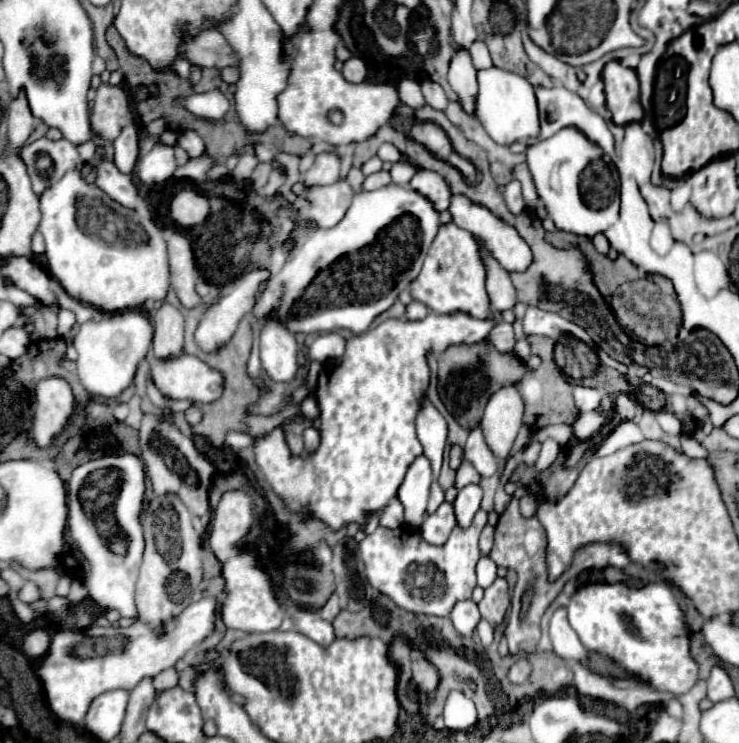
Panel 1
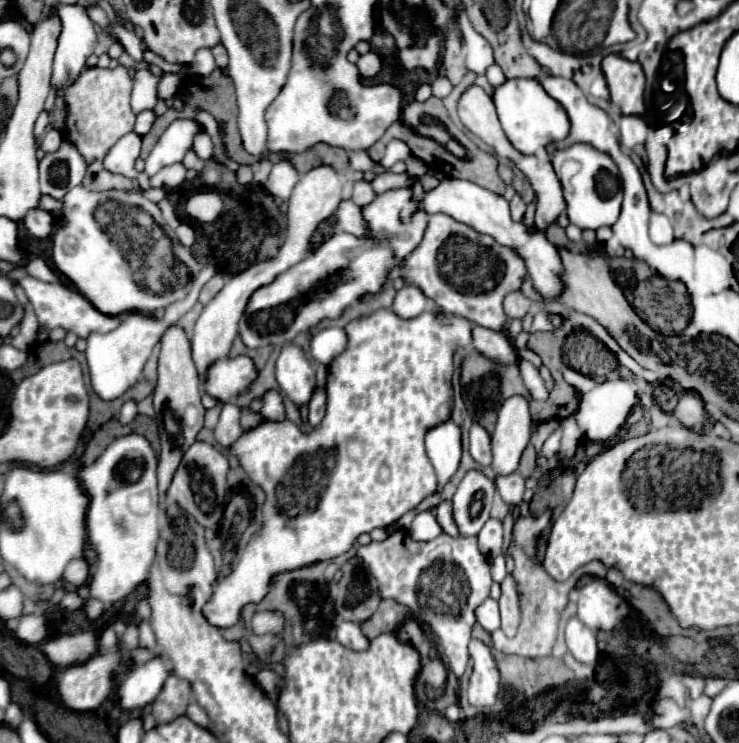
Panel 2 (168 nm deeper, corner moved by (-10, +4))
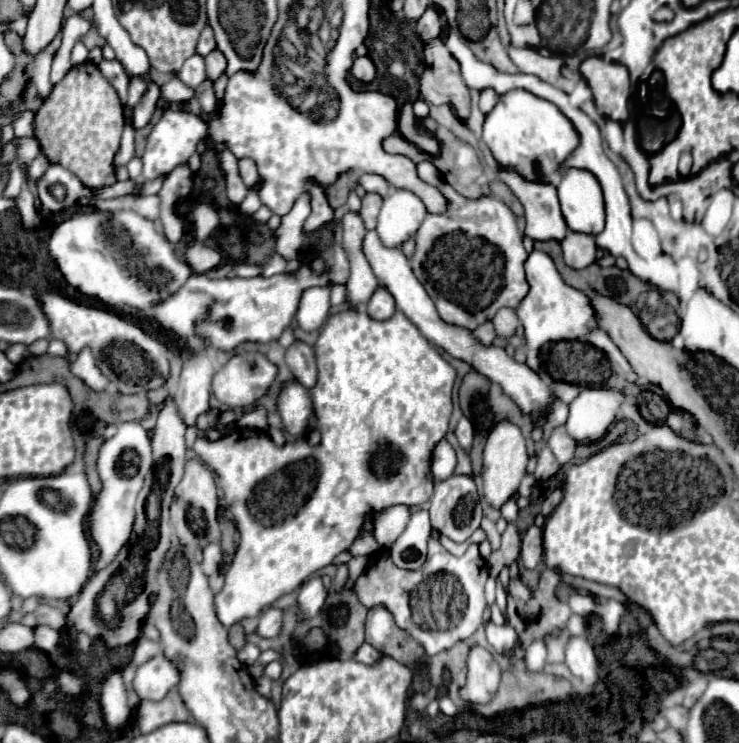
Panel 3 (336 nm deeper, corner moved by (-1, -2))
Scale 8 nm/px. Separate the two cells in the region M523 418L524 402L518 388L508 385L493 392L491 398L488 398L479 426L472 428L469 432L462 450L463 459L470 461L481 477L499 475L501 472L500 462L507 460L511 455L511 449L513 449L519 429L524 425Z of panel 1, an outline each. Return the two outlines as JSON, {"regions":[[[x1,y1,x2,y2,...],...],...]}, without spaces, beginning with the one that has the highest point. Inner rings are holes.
{"regions":[[[513,385,493,392,479,422,485,443,499,462,511,455,511,449,524,425,524,402,520,390]],[[478,426,470,430,462,453,464,454,463,459,470,461,475,470,481,474,481,477,492,477,501,472,500,462,489,450,483,432]]]}

